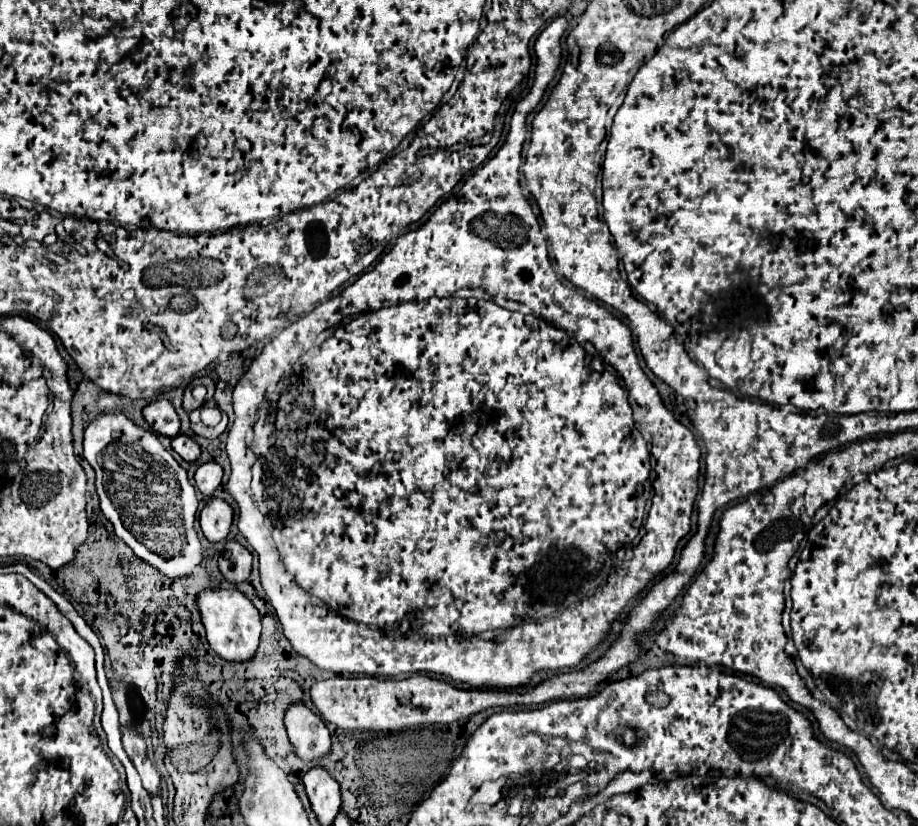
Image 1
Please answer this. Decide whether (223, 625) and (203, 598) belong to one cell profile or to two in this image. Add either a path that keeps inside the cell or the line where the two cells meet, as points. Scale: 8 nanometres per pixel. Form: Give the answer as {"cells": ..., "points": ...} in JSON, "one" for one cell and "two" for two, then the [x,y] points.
{"cells":"one","points":[[218,611]]}

